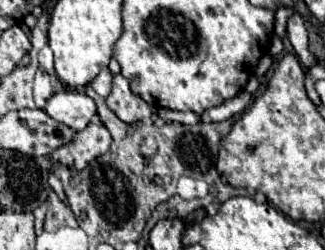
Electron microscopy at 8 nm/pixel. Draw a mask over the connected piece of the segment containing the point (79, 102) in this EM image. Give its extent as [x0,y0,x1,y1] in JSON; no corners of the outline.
[44,91,96,131]

